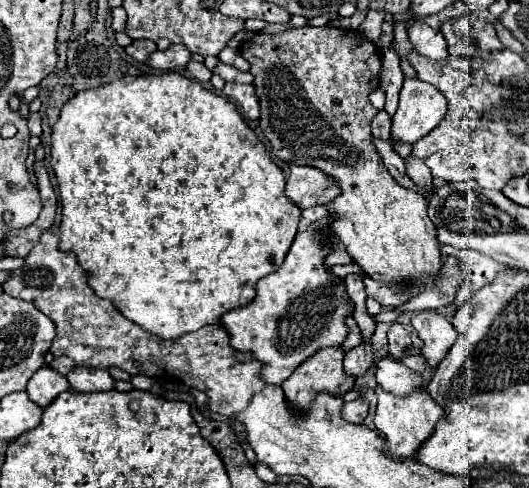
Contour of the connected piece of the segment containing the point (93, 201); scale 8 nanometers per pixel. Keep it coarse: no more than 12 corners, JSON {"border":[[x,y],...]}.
{"border":[[180,72],[52,126],[60,250],[160,338],[254,298],[300,208]]}

